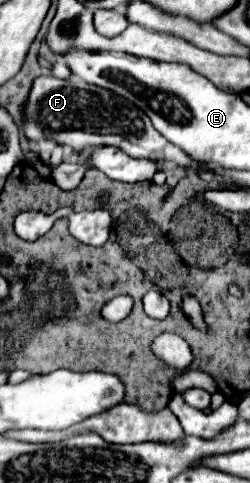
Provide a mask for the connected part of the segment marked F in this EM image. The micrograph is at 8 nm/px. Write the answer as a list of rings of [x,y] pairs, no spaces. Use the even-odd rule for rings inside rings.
[[[39,76],[31,88],[31,100],[27,102],[27,124],[25,136],[29,140],[41,140],[49,134],[49,138],[57,144],[67,144],[73,150],[83,150],[85,146],[97,148],[103,144],[117,146],[129,156],[135,158],[151,158],[151,160],[165,160],[173,162],[175,166],[183,166],[195,170],[197,174],[203,172],[203,166],[171,142],[167,142],[151,124],[145,112],[135,108],[123,96],[113,94],[111,90],[87,84],[83,80],[59,80],[55,76]]]

